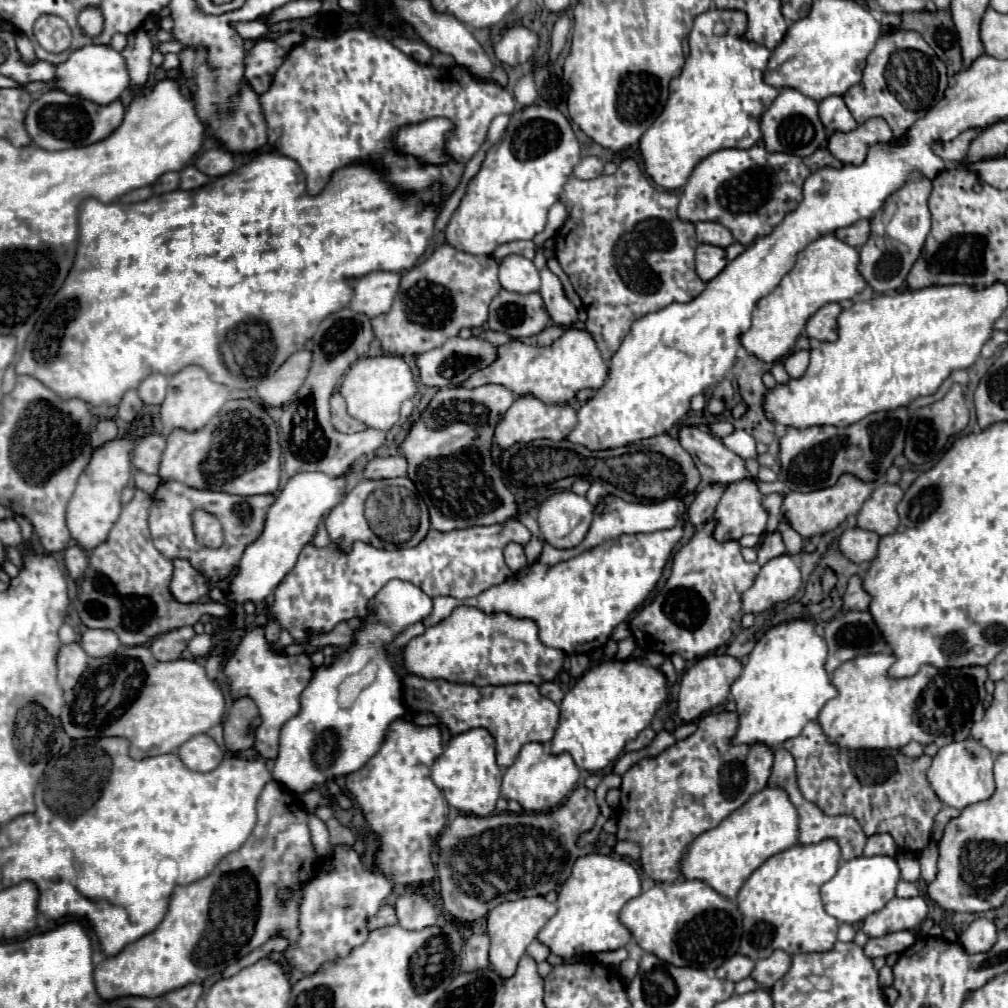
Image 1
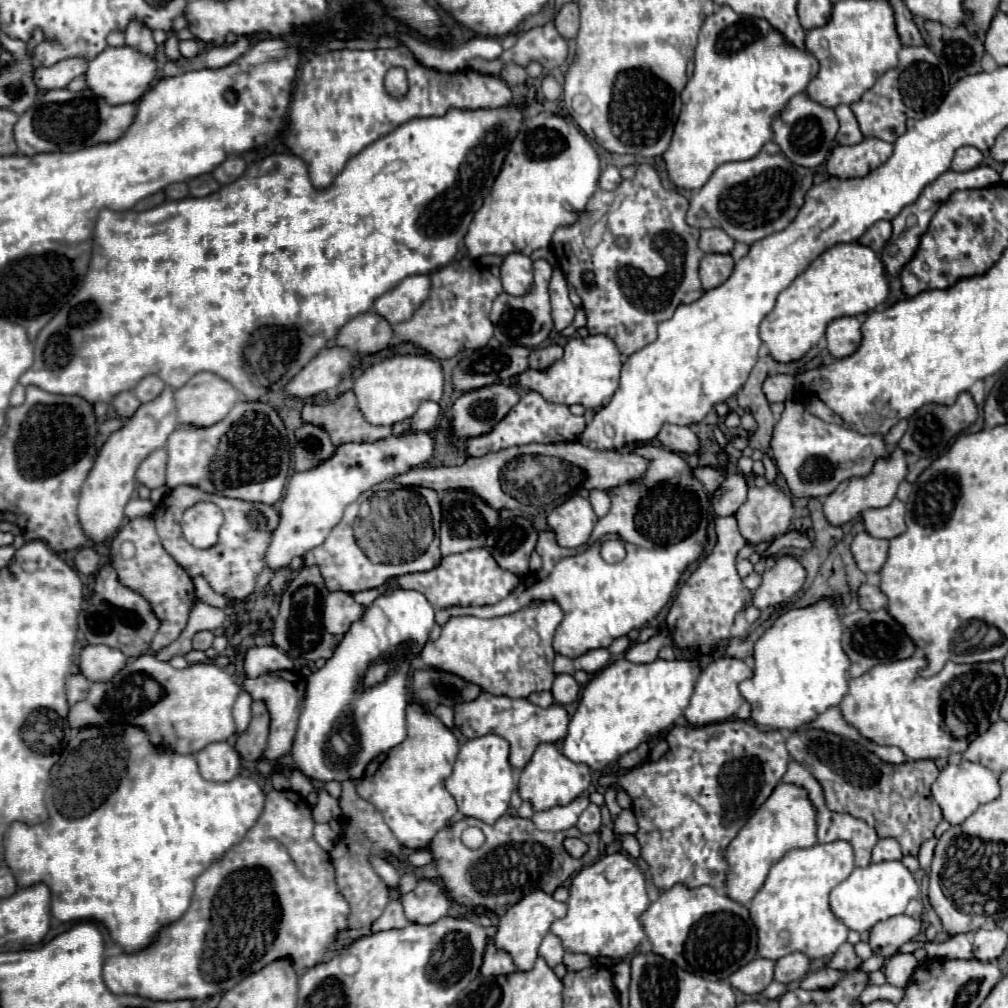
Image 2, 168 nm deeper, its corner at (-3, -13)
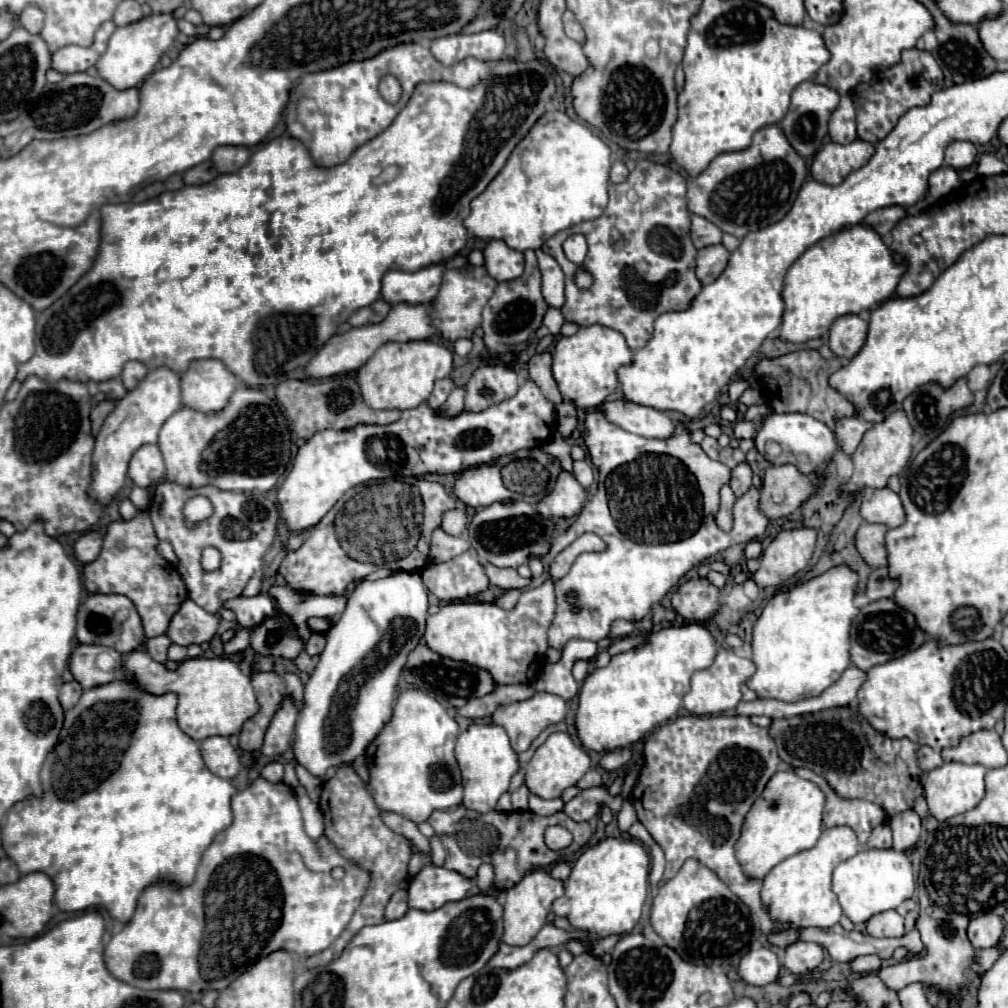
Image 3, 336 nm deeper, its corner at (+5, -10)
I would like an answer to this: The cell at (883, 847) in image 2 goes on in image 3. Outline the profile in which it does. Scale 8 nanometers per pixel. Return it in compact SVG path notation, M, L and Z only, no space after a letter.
M881 824L879 828L873 828L869 840L867 840L869 848L891 848L893 846L893 838L891 838L891 830L889 826Z

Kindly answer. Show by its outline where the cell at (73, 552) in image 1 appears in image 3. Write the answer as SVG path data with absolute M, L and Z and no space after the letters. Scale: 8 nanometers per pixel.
M85 532L77 542L75 542L75 556L83 562L83 564L89 564L93 562L99 552L101 552L101 546L103 546L103 536L99 532Z

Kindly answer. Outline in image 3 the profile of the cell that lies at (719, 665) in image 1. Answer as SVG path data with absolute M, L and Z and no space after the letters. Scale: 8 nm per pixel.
M719 650L711 668L695 672L691 678L691 690L683 696L683 704L691 714L713 716L735 710L741 700L741 684L755 674L755 664L749 658L737 656L733 650Z

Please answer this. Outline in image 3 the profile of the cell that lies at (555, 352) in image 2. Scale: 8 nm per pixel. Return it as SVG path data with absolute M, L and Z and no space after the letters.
M549 352L535 354L529 360L529 376L541 388L541 392L545 394L545 398L549 402L553 402L553 404L565 402L565 398L561 396L561 392L557 388L557 382L553 378L553 374L551 374L551 354Z

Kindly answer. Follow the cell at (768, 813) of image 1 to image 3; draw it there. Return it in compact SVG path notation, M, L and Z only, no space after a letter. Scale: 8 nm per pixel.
M795 770L775 772L763 794L751 806L737 842L737 858L747 876L763 878L781 860L795 852L813 848L823 832L823 806L825 794L815 782L797 776Z

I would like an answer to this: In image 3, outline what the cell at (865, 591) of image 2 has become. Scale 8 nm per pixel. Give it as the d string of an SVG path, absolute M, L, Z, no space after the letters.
M875 568L869 576L869 582L867 582L867 596L871 600L893 598L897 586L899 586L899 580L891 578L887 568Z

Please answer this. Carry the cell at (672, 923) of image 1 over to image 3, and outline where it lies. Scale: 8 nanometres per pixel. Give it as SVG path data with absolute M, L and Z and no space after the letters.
M691 858L659 888L651 908L651 926L683 960L709 966L713 972L731 974L735 982L739 982L737 962L751 950L755 938L749 908L711 868Z

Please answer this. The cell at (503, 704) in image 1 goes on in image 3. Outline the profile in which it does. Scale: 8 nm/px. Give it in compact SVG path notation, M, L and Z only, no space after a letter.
M535 692L529 700L499 706L493 712L493 722L507 730L511 746L519 754L525 752L547 726L561 722L565 712L567 704L561 696Z

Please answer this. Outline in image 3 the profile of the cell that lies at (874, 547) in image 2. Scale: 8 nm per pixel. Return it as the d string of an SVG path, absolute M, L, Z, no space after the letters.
M861 524L855 536L855 544L859 554L863 556L863 560L873 566L887 566L887 550L885 550L885 532L887 526L885 524Z

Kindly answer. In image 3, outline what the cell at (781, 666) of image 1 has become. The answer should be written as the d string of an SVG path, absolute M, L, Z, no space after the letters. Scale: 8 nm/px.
M841 564L841 566L833 566L821 576L797 584L787 592L775 594L765 604L759 620L753 626L753 662L757 666L757 672L747 682L749 688L755 690L759 698L799 702L809 696L819 696L835 680L839 680L843 670L851 666L849 634L851 634L851 620L859 614L859 608L853 604L857 582L859 582L859 574L851 570L847 564Z

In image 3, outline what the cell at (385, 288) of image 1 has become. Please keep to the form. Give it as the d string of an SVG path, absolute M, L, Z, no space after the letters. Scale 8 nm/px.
M455 256L443 264L433 264L427 268L421 268L417 272L401 272L401 270L391 270L387 276L383 276L383 292L381 296L391 304L423 304L431 302L441 286L443 272L449 268L461 268L465 266L467 260L463 256Z

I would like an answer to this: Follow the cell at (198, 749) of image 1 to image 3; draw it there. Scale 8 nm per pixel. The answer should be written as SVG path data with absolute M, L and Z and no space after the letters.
M209 736L203 740L201 754L207 768L221 778L235 778L241 770L239 754L225 736Z

